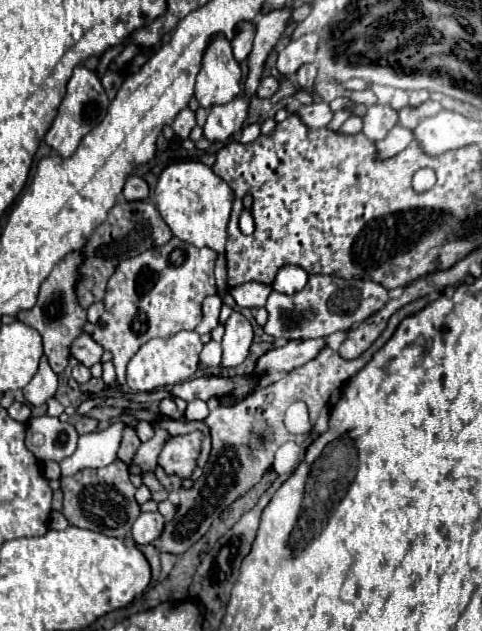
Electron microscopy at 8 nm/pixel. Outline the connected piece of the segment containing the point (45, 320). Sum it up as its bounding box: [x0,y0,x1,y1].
[17,250,87,374]

